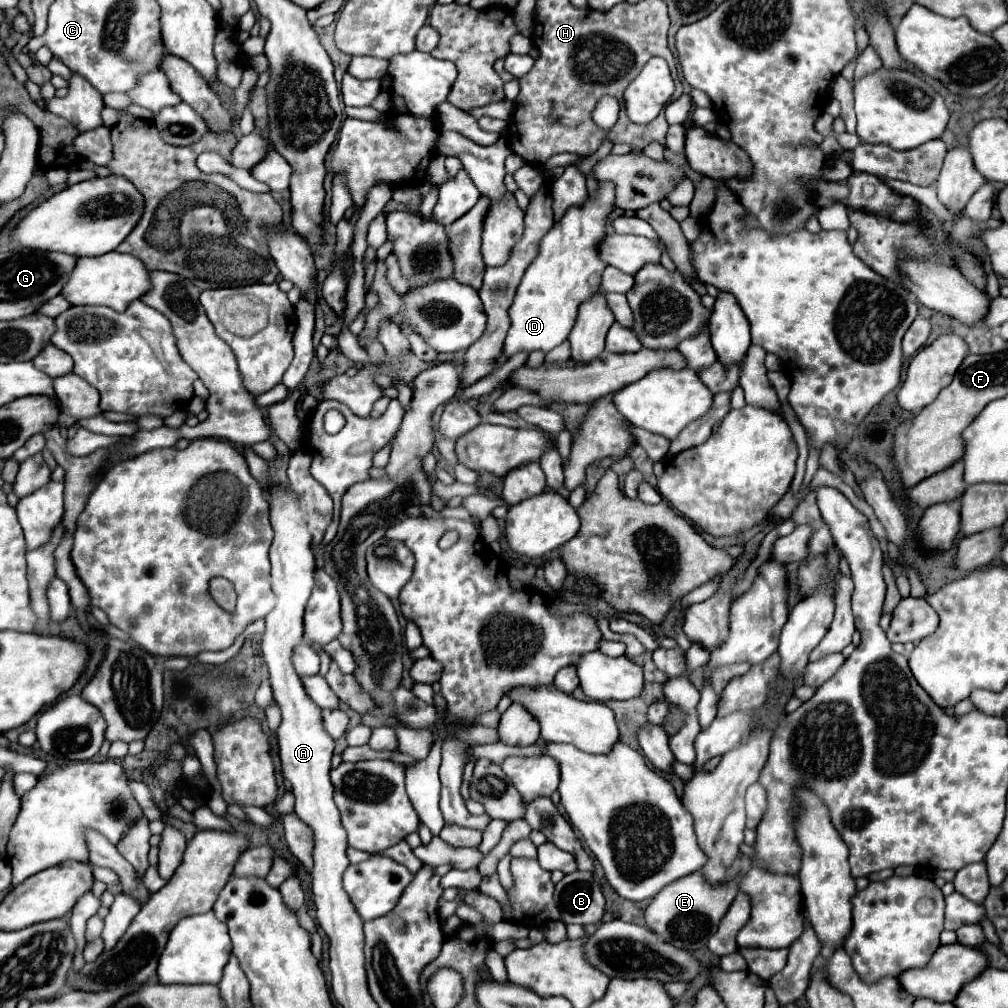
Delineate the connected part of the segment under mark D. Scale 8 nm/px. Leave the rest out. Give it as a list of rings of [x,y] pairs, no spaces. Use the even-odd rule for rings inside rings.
[[[600,184],[598,196],[584,206],[572,206],[544,236],[538,258],[528,266],[510,308],[510,330],[504,340],[506,356],[518,352],[550,352],[560,346],[574,328],[578,306],[600,290],[606,264],[598,256],[598,242],[606,236],[606,218],[614,208],[614,186]]]

